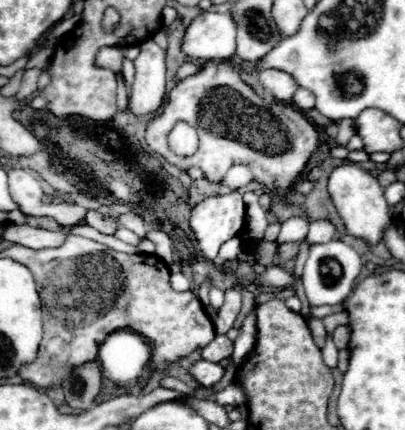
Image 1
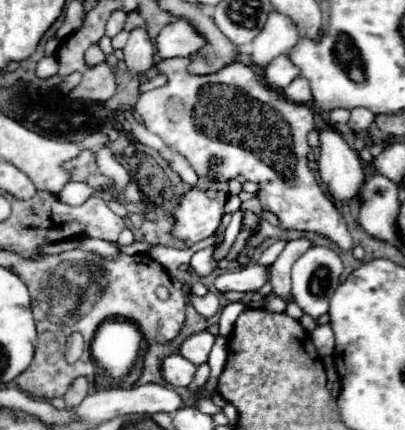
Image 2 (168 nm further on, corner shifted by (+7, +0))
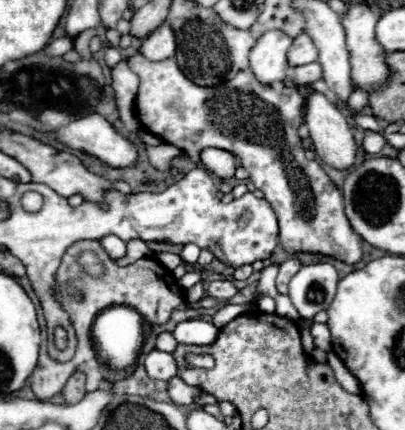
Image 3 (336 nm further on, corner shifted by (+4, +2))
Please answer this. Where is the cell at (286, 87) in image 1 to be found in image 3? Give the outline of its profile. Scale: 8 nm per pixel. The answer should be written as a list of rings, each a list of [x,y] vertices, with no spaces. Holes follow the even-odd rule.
[[[300,34],[294,38],[290,50],[288,50],[288,62],[290,66],[300,66],[300,64],[308,64],[308,62],[316,62],[318,54],[316,54],[316,44],[312,42],[312,38],[308,38],[308,34]]]

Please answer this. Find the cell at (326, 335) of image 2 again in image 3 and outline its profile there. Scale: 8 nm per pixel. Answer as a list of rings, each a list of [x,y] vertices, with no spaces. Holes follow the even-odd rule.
[[[314,322],[312,328],[310,328],[310,334],[312,334],[312,338],[314,338],[314,346],[316,346],[316,348],[320,348],[320,350],[324,350],[324,352],[332,350],[330,330],[328,330],[326,324],[316,324],[316,322]]]

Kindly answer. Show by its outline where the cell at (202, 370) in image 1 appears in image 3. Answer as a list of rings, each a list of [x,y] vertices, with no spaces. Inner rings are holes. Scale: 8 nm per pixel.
[[[152,350],[152,352],[146,356],[144,368],[146,368],[146,374],[148,374],[152,380],[168,382],[170,378],[176,376],[176,362],[174,362],[172,354],[166,354],[166,352],[160,352],[160,350]]]

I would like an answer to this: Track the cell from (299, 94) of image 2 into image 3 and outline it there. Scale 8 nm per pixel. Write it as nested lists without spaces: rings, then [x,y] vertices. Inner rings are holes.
[[[310,62],[294,68],[294,84],[298,86],[306,86],[318,78],[322,78],[322,66],[318,62]]]

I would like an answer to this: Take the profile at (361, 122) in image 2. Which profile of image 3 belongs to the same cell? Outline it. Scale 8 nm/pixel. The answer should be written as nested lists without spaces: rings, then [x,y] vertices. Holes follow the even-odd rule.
[[[356,88],[356,90],[350,94],[348,104],[350,104],[350,110],[352,110],[352,112],[360,112],[360,110],[368,104],[368,94],[366,94],[364,90]]]

